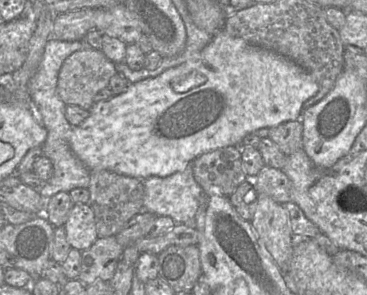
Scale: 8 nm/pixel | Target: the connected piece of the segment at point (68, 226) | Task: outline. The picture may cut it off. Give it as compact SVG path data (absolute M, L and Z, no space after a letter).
M75 204L63 227L71 248L80 252L89 249L99 238L95 215L89 204Z

